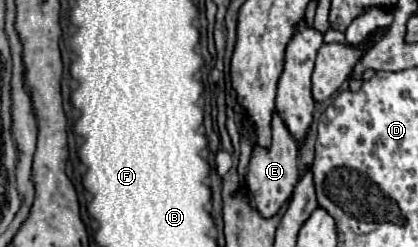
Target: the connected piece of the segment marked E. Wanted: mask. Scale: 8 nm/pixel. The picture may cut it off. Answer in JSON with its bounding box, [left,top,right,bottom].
[246,111,300,217]

